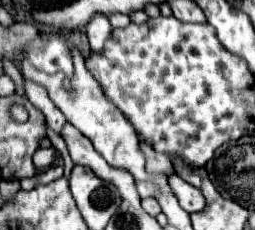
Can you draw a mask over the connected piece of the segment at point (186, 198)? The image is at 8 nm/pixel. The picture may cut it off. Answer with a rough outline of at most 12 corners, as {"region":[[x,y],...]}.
{"region":[[178,174],[168,180],[186,212],[200,212],[204,196]]}

